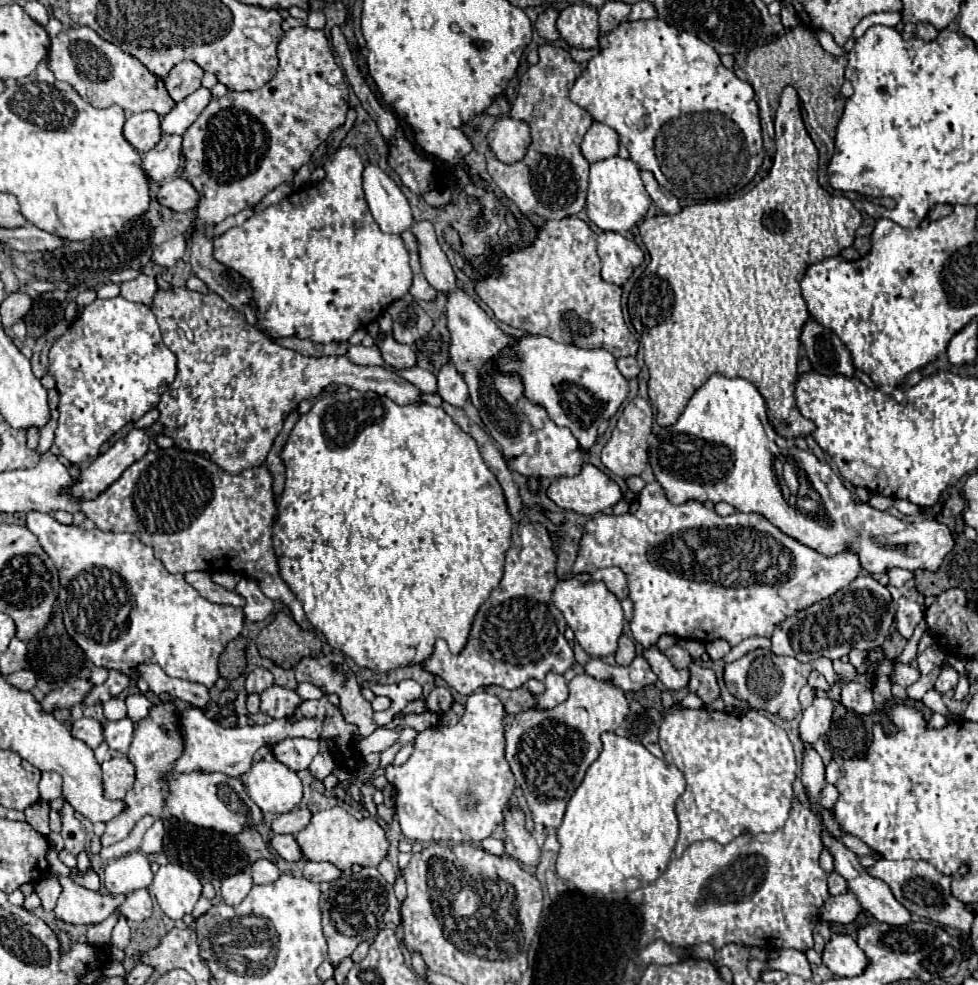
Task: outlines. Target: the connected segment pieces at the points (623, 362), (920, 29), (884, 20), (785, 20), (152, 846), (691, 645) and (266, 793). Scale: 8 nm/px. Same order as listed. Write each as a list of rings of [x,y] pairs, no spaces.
[[[633,356],[619,358],[619,360],[617,360],[617,368],[619,368],[619,372],[621,372],[627,380],[631,380],[631,378],[635,378],[635,376],[639,374],[639,366],[637,366],[637,360],[635,360]]]
[[[919,22],[915,34],[917,34],[921,40],[929,42],[929,40],[935,40],[935,38],[937,38],[937,28],[935,28],[933,24],[929,24],[929,22]]]
[[[888,12],[879,14],[870,14],[865,16],[855,26],[855,32],[853,32],[853,38],[861,38],[867,30],[873,25],[885,25],[889,27],[895,27],[901,21],[901,12]]]
[[[783,6],[783,8],[781,8],[781,24],[783,24],[787,30],[791,30],[791,28],[795,28],[795,26],[799,24],[793,6]]]
[[[155,820],[155,824],[143,836],[141,852],[143,854],[159,854],[161,852],[161,846],[163,846],[163,836],[165,836],[163,822],[161,820]]]
[[[681,638],[681,640],[677,640],[677,644],[683,646],[685,650],[689,650],[689,654],[691,654],[693,660],[699,660],[705,654],[705,646],[699,640],[683,640]]]
[[[261,760],[251,766],[243,776],[249,798],[271,814],[283,814],[293,810],[303,798],[301,778],[277,760]]]

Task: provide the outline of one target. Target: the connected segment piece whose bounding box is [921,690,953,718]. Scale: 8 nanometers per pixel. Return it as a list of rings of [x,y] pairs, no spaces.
[[[929,690],[925,696],[923,696],[923,700],[921,700],[927,708],[931,708],[933,712],[939,712],[939,714],[943,714],[945,718],[949,718],[949,716],[953,716],[953,712],[945,706],[945,702],[941,700],[941,694],[937,692],[937,690]]]

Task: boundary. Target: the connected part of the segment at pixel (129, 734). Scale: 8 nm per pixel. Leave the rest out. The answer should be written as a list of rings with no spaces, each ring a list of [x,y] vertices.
[[[123,718],[123,720],[117,720],[117,722],[107,722],[105,742],[109,744],[111,750],[127,754],[131,740],[133,740],[133,722],[129,718]]]

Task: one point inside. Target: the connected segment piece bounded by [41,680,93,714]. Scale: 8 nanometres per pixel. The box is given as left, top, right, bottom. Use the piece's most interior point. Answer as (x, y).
(71, 694)

